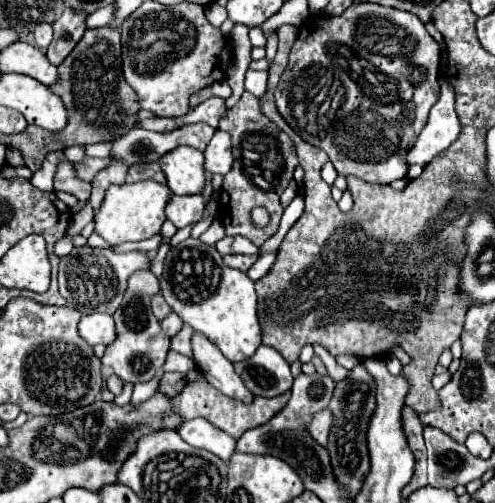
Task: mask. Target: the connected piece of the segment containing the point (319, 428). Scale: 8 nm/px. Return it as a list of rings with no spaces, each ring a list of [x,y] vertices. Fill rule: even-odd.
[[[322,410],[322,412],[316,412],[316,414],[312,416],[312,422],[310,422],[306,428],[310,430],[310,436],[312,436],[318,444],[324,444],[324,446],[326,446],[330,426],[332,426],[332,412],[330,412],[330,410]]]

